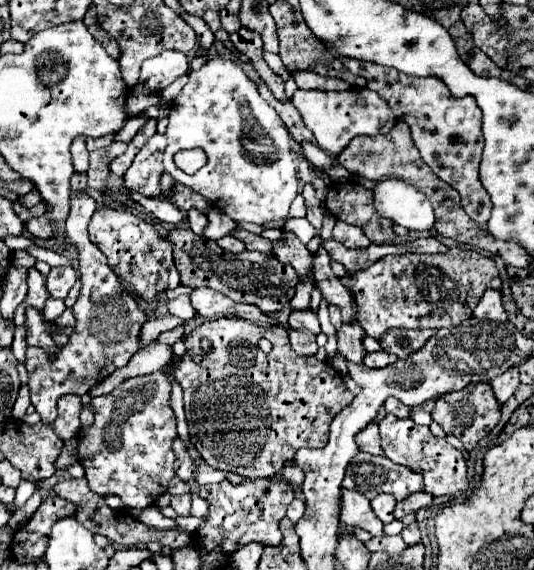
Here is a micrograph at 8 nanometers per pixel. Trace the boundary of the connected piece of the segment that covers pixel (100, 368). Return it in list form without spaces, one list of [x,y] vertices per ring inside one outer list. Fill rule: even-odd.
[[[73,194],[73,206],[69,220],[65,222],[67,242],[77,246],[79,252],[79,274],[81,274],[81,294],[73,306],[75,314],[75,334],[69,338],[65,348],[59,348],[55,358],[49,358],[41,348],[27,348],[27,372],[31,388],[31,404],[41,416],[43,424],[51,424],[57,416],[57,398],[63,394],[87,394],[93,386],[105,380],[111,372],[125,366],[131,356],[139,350],[139,330],[147,316],[137,306],[137,300],[121,286],[121,280],[109,268],[105,254],[95,248],[87,236],[89,220],[95,212],[95,200],[91,196]]]

